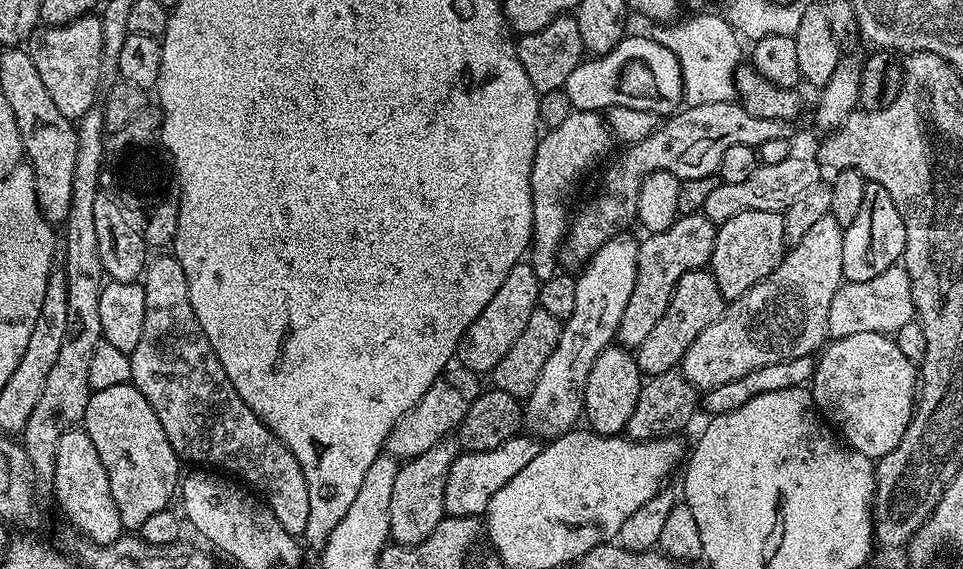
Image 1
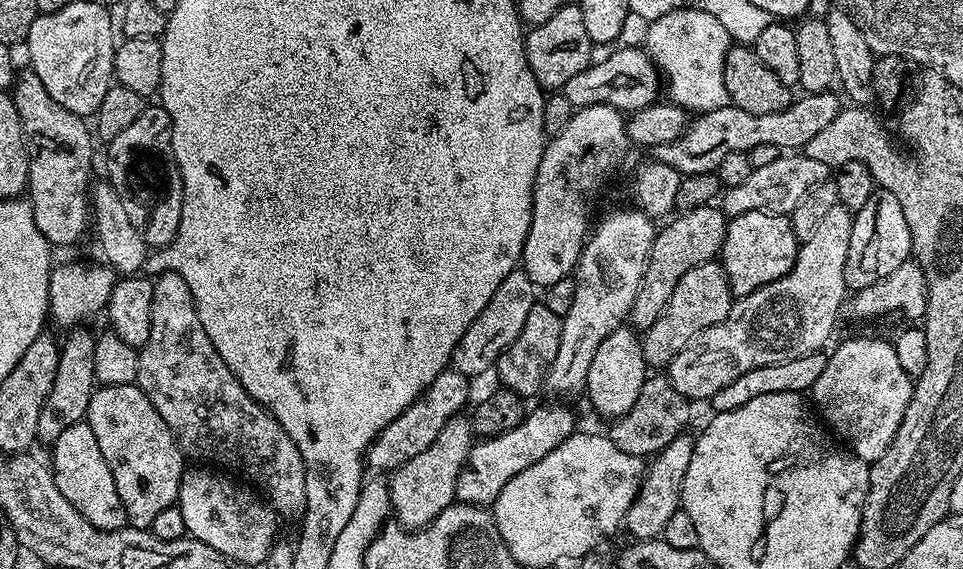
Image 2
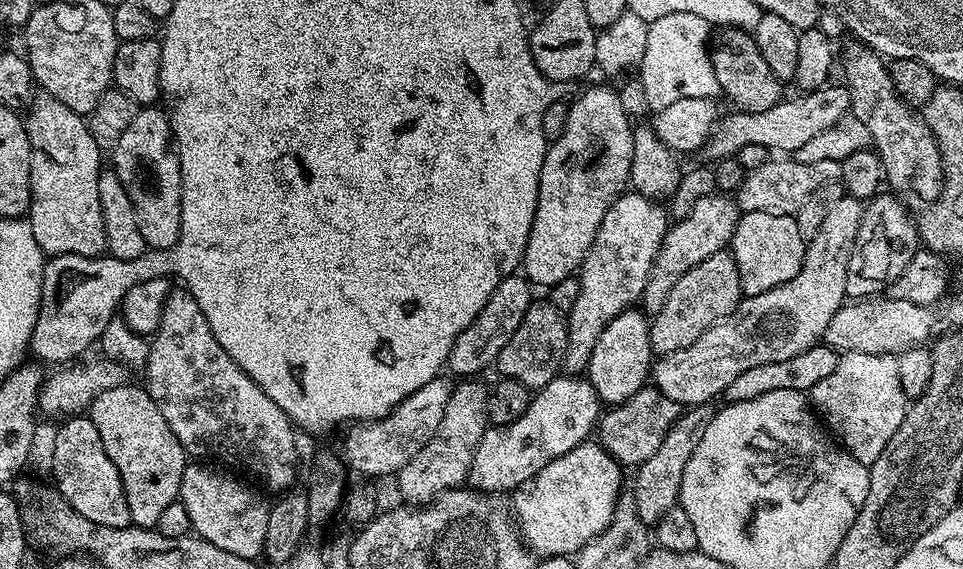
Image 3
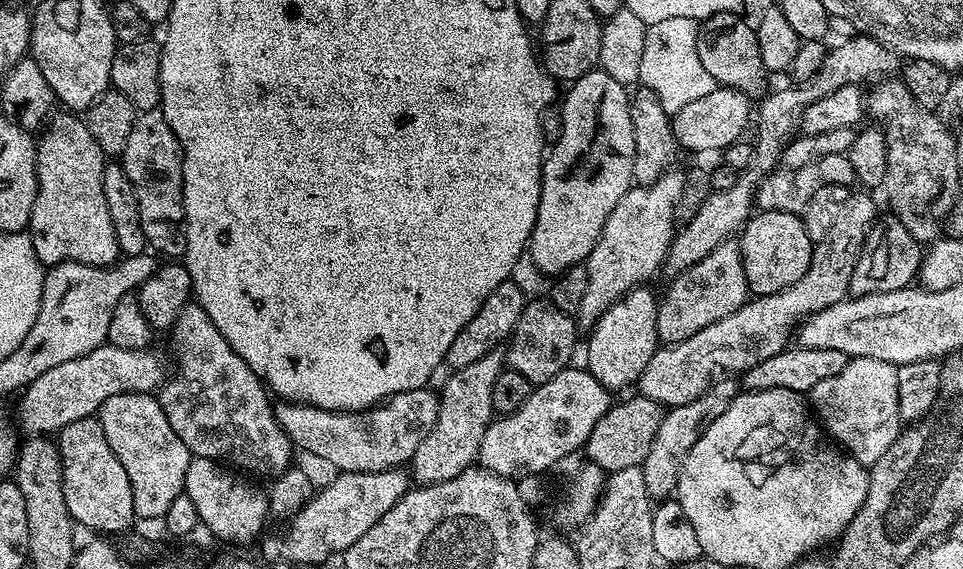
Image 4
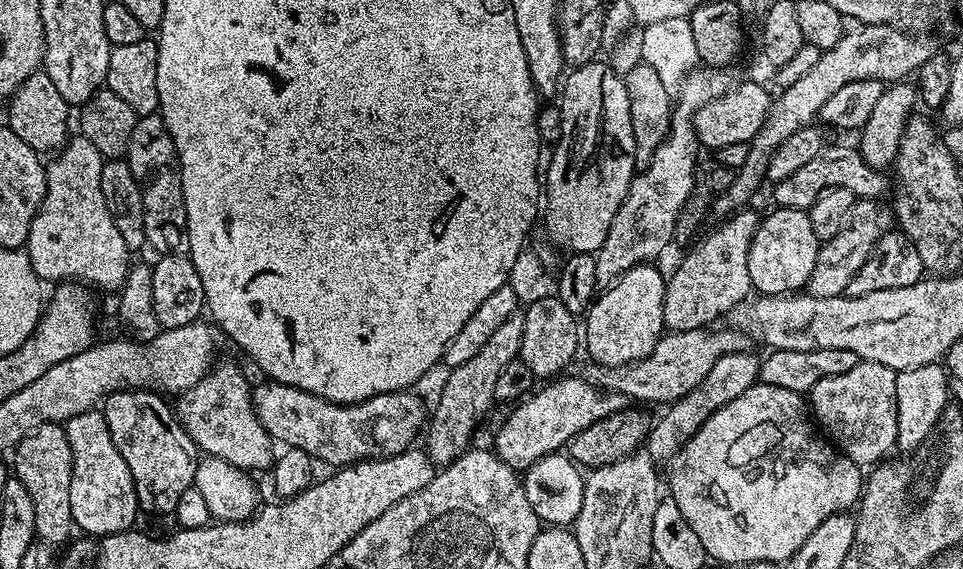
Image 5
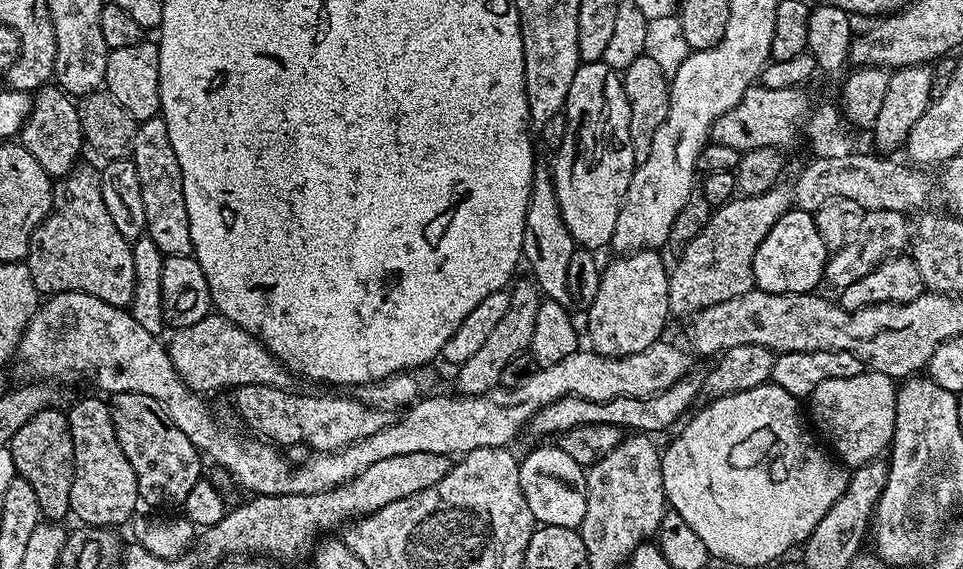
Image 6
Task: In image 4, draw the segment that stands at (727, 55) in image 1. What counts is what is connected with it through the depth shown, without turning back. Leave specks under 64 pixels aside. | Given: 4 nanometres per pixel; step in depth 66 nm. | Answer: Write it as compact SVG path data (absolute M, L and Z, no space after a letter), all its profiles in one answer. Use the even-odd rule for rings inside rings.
M669 18L646 28L639 83L655 94L659 102L662 103L663 110L671 116L675 115L678 109L681 109L688 101L712 94L718 87L716 80L703 69L702 62L699 61L697 50L698 28L697 21L690 18Z

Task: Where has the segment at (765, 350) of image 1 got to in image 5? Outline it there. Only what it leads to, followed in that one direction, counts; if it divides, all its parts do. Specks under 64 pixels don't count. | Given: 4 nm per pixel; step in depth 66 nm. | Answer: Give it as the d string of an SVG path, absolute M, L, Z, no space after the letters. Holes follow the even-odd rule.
M872 198L857 199L855 206L850 210L848 220L840 227L838 234L821 243L818 262L814 262L814 274L810 274L808 279L807 295L830 298L847 293L854 274L862 270L874 246L894 228L893 209L891 207L880 209L876 204L879 203ZM699 328L689 332L665 334L660 337L658 346L654 346L654 350L650 350L646 358L642 358L637 364L628 364L624 368L597 371L598 374L594 377L595 383L601 389L621 392L632 402L645 400L648 404L667 406L672 401L680 400L686 394L690 394L690 390L694 390L694 386L698 386L698 382L706 378L710 366L714 366L718 358L731 352L745 351L745 337L741 333L735 330L712 331L716 330Z

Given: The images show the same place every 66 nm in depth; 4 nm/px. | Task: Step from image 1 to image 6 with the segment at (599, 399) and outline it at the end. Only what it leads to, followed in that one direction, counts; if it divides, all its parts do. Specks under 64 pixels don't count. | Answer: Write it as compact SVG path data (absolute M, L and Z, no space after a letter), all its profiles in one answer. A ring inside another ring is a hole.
M649 250L646 252L630 252L627 254L620 254L615 257L616 261L612 265L603 269L600 277L600 285L598 286L598 294L594 298L592 305L586 309L586 316L588 316L588 336L586 332L586 340L590 343L591 351L602 354L603 356L625 356L626 354L638 354L638 350L646 350L646 346L657 343L661 339L660 336L664 332L664 327L670 321L670 313L668 311L668 278L670 275L669 265L664 265L664 260L660 257L661 253L656 250Z

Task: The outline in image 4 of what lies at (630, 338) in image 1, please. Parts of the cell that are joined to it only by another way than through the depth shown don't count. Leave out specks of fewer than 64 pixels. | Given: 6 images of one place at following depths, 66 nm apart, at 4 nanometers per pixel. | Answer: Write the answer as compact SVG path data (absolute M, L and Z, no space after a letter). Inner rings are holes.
M857 34L848 39L841 39L836 45L837 48L829 47L825 51L822 66L818 66L818 74L814 74L814 78L789 83L789 88L780 88L772 93L769 91L763 97L765 100L761 102L760 108L758 104L760 129L757 130L756 136L754 135L754 158L750 158L750 166L739 172L736 184L730 186L730 190L712 191L706 202L702 202L702 210L698 210L698 214L694 214L694 218L690 218L690 222L682 225L673 235L672 244L668 248L668 257L664 259L662 265L663 275L668 275L668 278L682 275L690 266L702 262L702 258L706 258L706 254L710 254L714 246L731 241L748 223L749 216L754 212L756 187L780 164L784 146L797 133L802 114L806 106L810 106L810 102L818 102L818 98L826 98L826 94L834 94L834 90L842 86L851 84L864 86L901 71L901 57L893 48L886 47L875 36Z

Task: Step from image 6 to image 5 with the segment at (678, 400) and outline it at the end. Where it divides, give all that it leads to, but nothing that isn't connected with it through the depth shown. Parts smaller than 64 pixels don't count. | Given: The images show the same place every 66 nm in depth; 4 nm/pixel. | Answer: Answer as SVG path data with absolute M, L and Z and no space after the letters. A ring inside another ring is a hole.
M561 375L553 379L546 388L533 391L519 401L514 411L496 432L494 451L506 466L517 470L527 470L542 458L559 453L586 426L602 422L615 412L623 412L629 407L628 397L621 392L601 390L595 383L587 384L576 376Z

